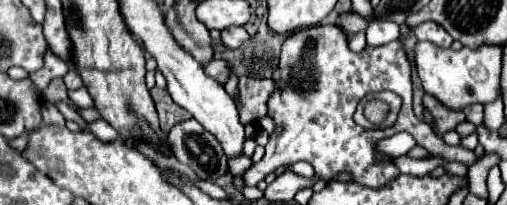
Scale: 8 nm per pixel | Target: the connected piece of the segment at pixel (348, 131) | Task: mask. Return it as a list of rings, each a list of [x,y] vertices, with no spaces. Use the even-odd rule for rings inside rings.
[[[335,23],[313,25],[311,29],[301,29],[293,35],[303,35],[303,47],[299,51],[281,51],[279,69],[273,73],[275,91],[267,101],[267,115],[275,121],[275,131],[269,135],[265,157],[245,171],[245,185],[257,185],[277,167],[307,161],[325,183],[333,181],[341,173],[349,173],[355,183],[367,185],[369,189],[381,189],[387,181],[395,181],[399,169],[393,165],[393,157],[389,155],[381,161],[377,159],[377,143],[399,131],[409,131],[417,139],[417,145],[425,147],[433,155],[461,161],[465,165],[477,161],[471,149],[443,143],[443,139],[433,133],[431,125],[415,117],[411,61],[399,39],[381,47],[367,45],[361,53],[355,53],[349,49],[347,33]],[[377,91],[393,91],[403,99],[397,125],[383,131],[363,129],[353,121],[353,113],[365,95]]]

